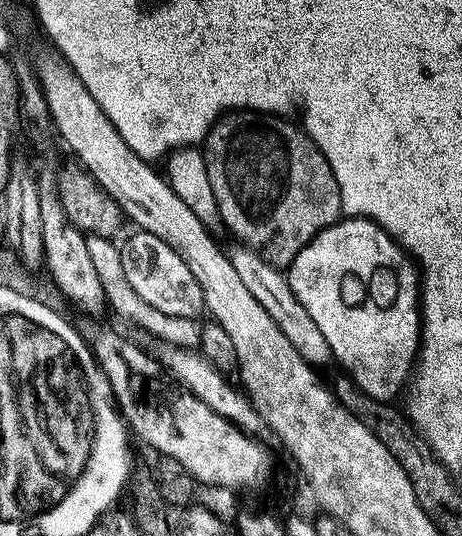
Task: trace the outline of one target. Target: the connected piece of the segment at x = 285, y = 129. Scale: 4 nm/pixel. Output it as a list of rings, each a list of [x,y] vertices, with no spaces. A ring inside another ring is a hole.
[[[245,110],[241,112],[231,112],[223,116],[221,120],[215,122],[214,127],[210,129],[210,133],[206,135],[204,155],[206,158],[208,178],[212,182],[212,190],[216,194],[220,220],[223,220],[223,222],[230,227],[231,234],[240,239],[238,241],[245,245],[245,247],[250,248],[251,251],[261,255],[263,259],[276,269],[289,270],[296,262],[298,255],[301,254],[318,235],[343,219],[344,213],[342,211],[340,186],[336,182],[336,174],[332,174],[332,166],[328,162],[328,158],[324,158],[324,154],[316,146],[316,142],[312,137],[307,136],[297,123],[291,122],[289,119],[268,116],[261,112],[247,112]]]

